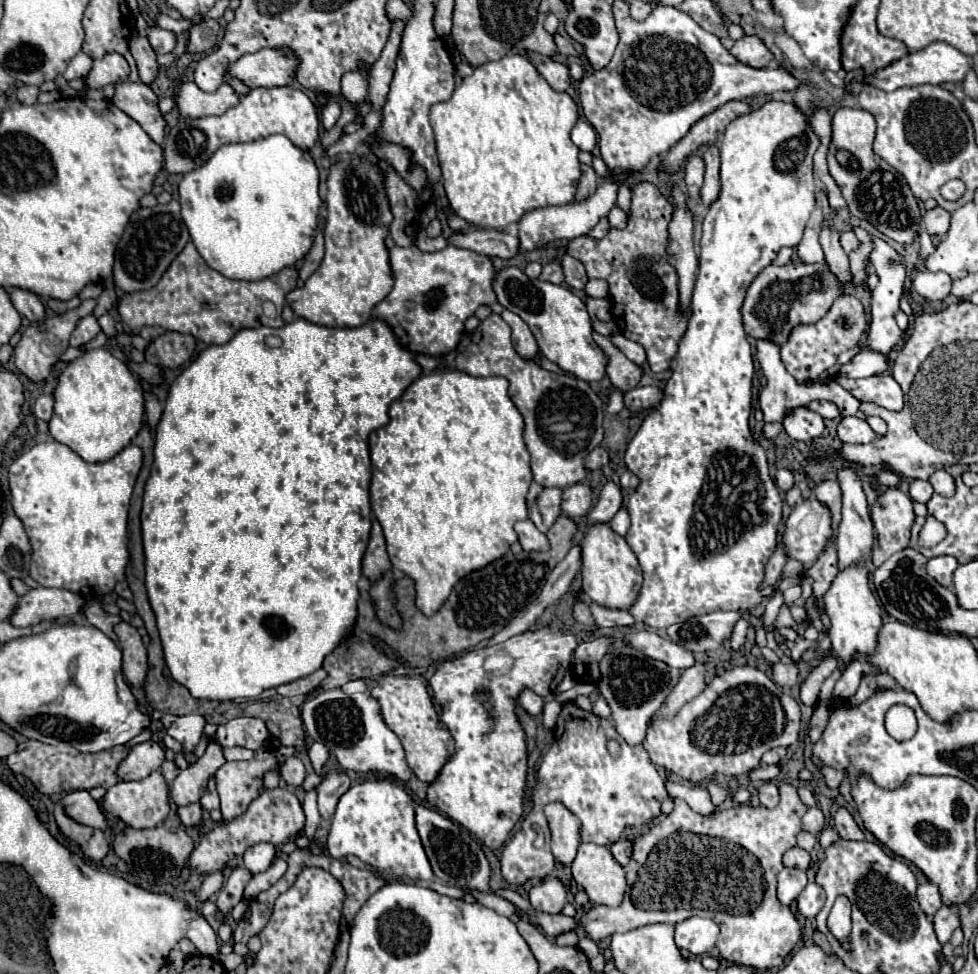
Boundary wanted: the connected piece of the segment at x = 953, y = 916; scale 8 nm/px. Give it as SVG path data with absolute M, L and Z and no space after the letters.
M943 905L935 917L933 917L935 933L941 943L947 943L951 939L951 933L960 926L960 909L951 905Z

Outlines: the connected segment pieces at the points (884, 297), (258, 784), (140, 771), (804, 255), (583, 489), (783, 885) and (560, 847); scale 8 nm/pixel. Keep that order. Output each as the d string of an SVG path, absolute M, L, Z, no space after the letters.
M873 237L873 253L871 253L871 265L879 275L879 285L873 289L873 301L871 301L871 323L869 323L869 333L867 333L867 345L873 351L879 353L889 353L891 347L899 341L901 329L895 323L895 313L899 311L899 297L903 293L903 283L905 283L905 265L903 257L887 245L883 239Z
M259 749L249 761L225 763L217 769L215 781L223 819L233 821L245 813L245 807L263 791L263 773L271 769L279 769L271 749Z
M157 741L139 743L119 763L117 777L121 781L141 781L151 771L157 771L163 761L165 761L165 751L163 751L163 747Z
M811 227L805 229L805 235L797 247L797 253L803 263L823 263L823 249L819 245L819 233Z
M571 485L563 491L563 501L561 501L561 515L569 519L579 519L587 515L591 509L591 487L587 485Z
M783 869L777 875L777 897L779 897L779 901L785 905L791 905L797 899L797 895L803 891L805 885L807 885L805 871Z
M549 803L545 805L545 817L549 819L551 829L551 851L555 859L563 865L571 865L577 847L579 847L579 829L581 821L563 805L563 803Z

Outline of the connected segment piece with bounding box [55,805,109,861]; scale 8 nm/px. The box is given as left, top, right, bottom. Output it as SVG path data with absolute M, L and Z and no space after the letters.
M61 805L55 807L55 821L57 821L57 827L61 829L61 833L65 837L79 843L79 847L87 859L101 861L109 853L109 843L107 843L105 835L99 829L79 825L73 819L69 819Z

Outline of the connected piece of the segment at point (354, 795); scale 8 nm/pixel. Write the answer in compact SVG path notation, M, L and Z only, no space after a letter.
M365 781L355 787L351 787L337 805L337 811L331 821L331 831L327 839L327 849L333 859L343 859L347 855L359 857L363 863L375 867L385 881L397 879L397 877L409 877L409 879L421 879L421 881L433 881L433 871L429 865L429 859L425 855L425 849L421 845L417 827L415 827L415 803L405 793L403 787L391 783L391 781Z

